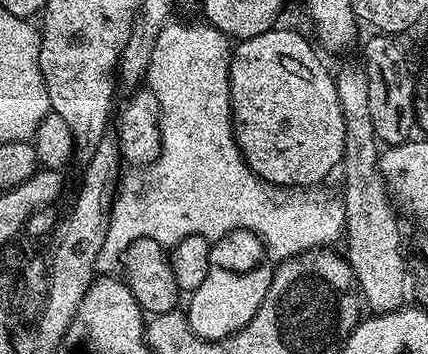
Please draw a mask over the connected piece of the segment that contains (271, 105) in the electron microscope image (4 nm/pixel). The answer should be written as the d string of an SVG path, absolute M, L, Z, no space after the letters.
M273 26L268 31L258 34L249 40L239 41L232 48L232 58L228 62L228 77L230 78L230 102L232 103L232 129L236 145L240 148L240 153L244 156L244 161L250 166L254 175L265 180L267 184L275 184L289 190L308 190L313 186L320 186L324 179L332 171L341 167L344 159L344 119L342 118L342 106L338 102L338 90L333 73L328 73L326 65L320 61L321 53L314 47L313 41L303 36L300 32L295 32L292 28L280 28Z

